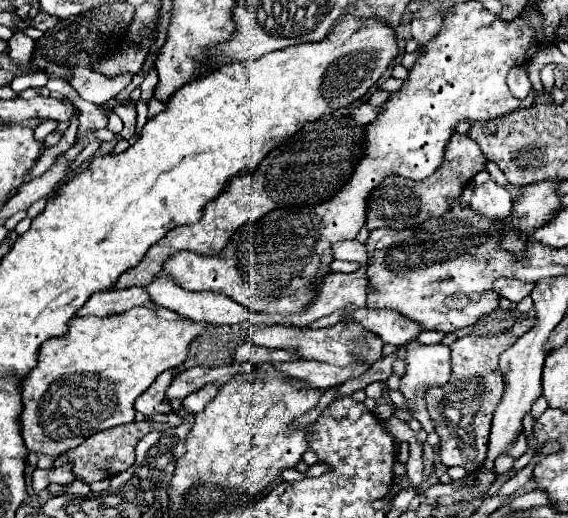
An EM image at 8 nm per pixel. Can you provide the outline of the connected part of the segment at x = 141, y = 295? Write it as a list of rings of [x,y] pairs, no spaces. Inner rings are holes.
[[[132,286],[132,288],[124,288],[124,290],[104,290],[104,292],[96,292],[76,314],[78,316],[112,316],[112,314],[122,314],[134,306],[148,306],[160,312],[160,316],[164,316],[166,320],[176,320],[176,312],[168,310],[168,308],[160,308],[154,306],[148,298],[148,292],[144,288]]]

